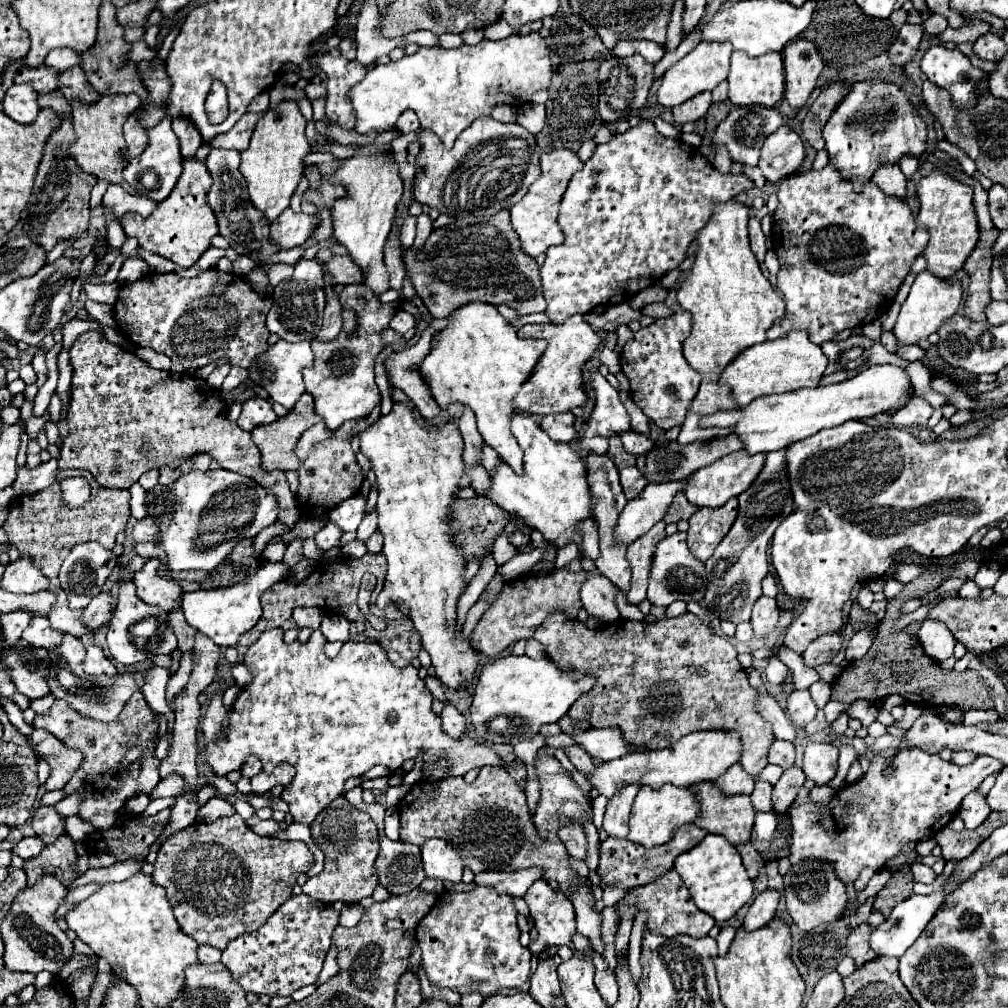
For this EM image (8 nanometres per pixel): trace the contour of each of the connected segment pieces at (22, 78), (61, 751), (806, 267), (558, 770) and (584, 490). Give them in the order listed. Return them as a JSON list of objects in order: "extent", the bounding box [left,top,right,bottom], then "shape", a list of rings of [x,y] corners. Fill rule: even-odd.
[{"extent":[14,64,58,92],"shape":[[[42,64],[42,66],[38,66],[38,68],[32,68],[32,66],[22,66],[18,72],[16,72],[16,76],[14,76],[14,82],[18,82],[18,84],[30,84],[30,86],[34,86],[34,90],[36,92],[52,92],[52,90],[56,90],[58,88],[58,84],[56,84],[56,70],[54,68],[50,68],[50,66],[46,66],[46,64]]]},{"extent":[28,730,82,790],"shape":[[[34,730],[28,736],[28,742],[38,752],[38,756],[44,758],[50,764],[50,768],[52,768],[52,772],[50,772],[44,788],[46,790],[64,788],[64,784],[72,778],[72,774],[80,766],[82,754],[78,750],[66,748],[58,738],[54,738],[46,730]]]},{"extent":[768,164,929,344],"shape":[[[828,164],[826,168],[822,170],[810,170],[810,172],[798,172],[798,174],[792,174],[788,178],[784,178],[780,182],[780,188],[778,188],[778,208],[774,212],[774,228],[772,228],[772,242],[774,242],[774,250],[776,250],[776,256],[778,256],[778,262],[780,262],[780,272],[778,272],[778,290],[784,294],[784,302],[786,302],[786,314],[780,322],[776,322],[768,332],[768,340],[774,340],[774,338],[782,338],[786,336],[786,332],[790,330],[804,330],[808,332],[810,340],[814,344],[822,344],[826,340],[830,340],[836,332],[842,332],[846,328],[856,328],[856,326],[864,326],[864,324],[870,324],[874,320],[878,320],[884,312],[888,312],[888,308],[892,306],[894,298],[896,298],[896,292],[900,288],[900,284],[904,282],[904,278],[908,276],[908,270],[914,262],[914,258],[922,254],[924,246],[929,241],[929,233],[926,230],[921,229],[914,222],[914,216],[908,208],[908,204],[904,200],[898,200],[896,196],[886,196],[876,184],[872,182],[866,182],[862,186],[860,192],[854,190],[852,182],[848,180],[842,180],[838,176],[838,170],[834,168],[834,164]]]},{"extent":[532,754,592,836],"shape":[[[536,754],[534,770],[536,770],[536,776],[540,782],[540,800],[538,800],[538,806],[532,814],[532,820],[534,820],[534,826],[540,836],[546,836],[548,832],[556,832],[562,824],[580,822],[580,816],[584,812],[592,812],[588,798],[582,794],[582,790],[576,786],[576,782],[568,776],[568,772],[562,768],[562,764],[554,756]],[[566,816],[568,816],[568,820],[566,820]]]},{"extent":[482,414,590,546],"shape":[[[512,414],[512,434],[524,452],[524,470],[516,474],[506,462],[498,462],[490,472],[490,486],[482,492],[494,504],[504,508],[508,514],[518,516],[532,528],[540,530],[548,542],[566,546],[568,542],[580,542],[576,522],[590,518],[590,490],[586,482],[586,466],[582,456],[564,442],[554,442],[536,424],[532,416]]]}]

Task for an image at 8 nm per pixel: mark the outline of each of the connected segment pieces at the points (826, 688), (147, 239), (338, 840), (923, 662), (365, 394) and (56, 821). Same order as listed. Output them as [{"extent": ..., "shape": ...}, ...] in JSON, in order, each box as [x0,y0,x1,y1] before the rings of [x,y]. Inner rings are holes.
[{"extent":[808,682,830,708],"shape":[[[816,682],[816,684],[812,684],[808,690],[810,690],[812,700],[816,702],[818,708],[824,708],[826,702],[830,700],[830,684],[826,684],[826,682]]]},{"extent":[120,158,218,268],"shape":[[[190,158],[182,162],[182,166],[184,166],[184,172],[178,184],[174,186],[170,196],[162,200],[148,218],[142,218],[140,214],[130,214],[130,216],[124,216],[120,224],[126,236],[136,238],[144,250],[158,254],[166,260],[172,260],[174,264],[182,268],[190,268],[210,248],[210,240],[212,236],[218,234],[218,226],[216,226],[214,212],[206,204],[206,194],[212,184],[206,164],[198,162],[196,158]]]},{"extent":[302,796,378,904],"shape":[[[344,796],[330,802],[310,824],[310,834],[316,846],[324,852],[324,870],[308,878],[302,886],[302,892],[320,900],[324,904],[344,902],[358,904],[362,898],[372,896],[378,884],[376,872],[376,856],[378,856],[378,830],[372,818],[360,810],[356,810]]]},{"extent":[832,596,994,710],"shape":[[[898,596],[892,598],[888,602],[888,608],[886,608],[886,616],[884,620],[878,624],[878,632],[874,636],[874,644],[872,648],[856,662],[850,662],[846,666],[846,670],[840,674],[840,678],[832,684],[832,700],[838,700],[838,702],[844,702],[844,704],[852,704],[856,700],[880,700],[884,696],[890,696],[890,694],[900,694],[904,700],[908,702],[916,702],[918,706],[958,706],[958,708],[964,708],[964,710],[970,710],[970,708],[978,708],[978,710],[994,710],[994,700],[992,700],[992,690],[982,682],[982,678],[978,676],[976,670],[964,670],[964,672],[956,672],[956,670],[946,670],[942,668],[940,662],[932,660],[920,646],[918,638],[912,636],[910,632],[906,630],[894,630],[894,624],[896,624],[896,618],[902,616],[902,606],[904,606],[904,600],[900,600]]]},{"extent":[304,284,396,432],"shape":[[[356,284],[356,286],[344,286],[340,292],[340,302],[358,314],[358,328],[352,336],[346,336],[340,332],[340,336],[332,342],[318,342],[312,340],[312,350],[314,350],[314,366],[304,370],[304,384],[306,392],[314,396],[316,404],[316,414],[322,416],[326,422],[326,428],[330,432],[338,430],[346,420],[358,420],[370,414],[376,406],[380,406],[380,392],[374,382],[374,366],[376,366],[376,356],[380,354],[378,350],[372,348],[370,344],[370,334],[382,332],[390,318],[396,312],[396,304],[382,304],[368,288]],[[358,298],[366,298],[366,302],[358,302]]]},{"extent":[32,806,64,842],"shape":[[[40,806],[32,818],[34,832],[44,840],[44,842],[54,842],[62,832],[64,832],[64,822],[62,816],[54,810],[54,806]]]}]

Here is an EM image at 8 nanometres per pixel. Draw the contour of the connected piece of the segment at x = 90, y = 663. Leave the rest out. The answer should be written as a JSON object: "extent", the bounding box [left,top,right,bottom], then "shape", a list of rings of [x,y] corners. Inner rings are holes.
{"extent":[82,646,118,676],"shape":[[[88,646],[86,648],[86,658],[82,662],[82,668],[84,668],[86,674],[108,674],[108,676],[114,676],[118,672],[114,662],[110,662],[98,646]]]}

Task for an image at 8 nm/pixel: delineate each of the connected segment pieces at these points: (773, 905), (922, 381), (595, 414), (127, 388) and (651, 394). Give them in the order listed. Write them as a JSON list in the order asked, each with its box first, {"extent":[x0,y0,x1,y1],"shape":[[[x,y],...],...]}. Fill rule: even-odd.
[{"extent":[742,890,780,932],"shape":[[[764,890],[762,894],[758,894],[758,898],[752,902],[744,918],[744,924],[742,924],[744,930],[752,932],[752,930],[762,928],[766,922],[770,922],[778,908],[778,898],[780,894],[776,890]]]},{"extent":[905,362,946,408],"shape":[[[908,362],[905,367],[905,371],[910,376],[912,386],[914,386],[914,392],[918,396],[922,396],[924,400],[928,400],[934,408],[938,406],[944,406],[946,404],[946,396],[944,394],[938,394],[932,384],[930,384],[930,372],[920,364],[920,362]]]},{"extent":[576,370,632,454],"shape":[[[598,370],[590,372],[590,386],[596,394],[596,404],[590,418],[586,420],[586,428],[576,446],[586,452],[606,454],[608,450],[606,438],[630,430],[632,426],[626,408],[618,398],[618,392],[608,384],[608,380]]]},{"extent":[58,332,300,528],"shape":[[[86,332],[86,334],[80,334],[76,338],[76,342],[72,344],[70,348],[70,364],[74,368],[74,374],[72,374],[72,390],[70,390],[70,408],[68,408],[68,436],[64,438],[64,444],[62,444],[62,450],[60,450],[60,460],[58,460],[58,468],[60,470],[68,470],[68,468],[82,468],[82,470],[88,470],[92,472],[92,476],[98,480],[100,486],[106,486],[106,488],[130,488],[144,472],[152,470],[152,468],[162,468],[162,466],[178,466],[186,456],[192,456],[196,452],[208,452],[214,460],[218,460],[218,464],[226,470],[232,470],[232,472],[240,472],[242,476],[248,476],[252,480],[256,480],[262,488],[266,488],[266,492],[270,492],[272,496],[278,498],[278,522],[292,528],[298,520],[300,520],[300,508],[298,508],[298,500],[292,496],[290,488],[288,488],[288,482],[286,482],[286,476],[282,470],[274,470],[274,472],[266,472],[262,470],[260,466],[260,452],[256,448],[256,444],[252,442],[250,438],[250,432],[244,432],[242,428],[238,428],[236,422],[228,422],[226,420],[226,404],[218,398],[218,390],[210,388],[204,380],[194,380],[190,374],[176,374],[176,372],[164,372],[164,370],[156,370],[152,368],[150,364],[146,364],[144,360],[140,360],[134,352],[128,352],[120,346],[114,346],[112,342],[108,342],[100,332]]]},{"extent":[620,310,700,430],"shape":[[[678,310],[668,318],[660,318],[646,328],[640,328],[632,340],[626,342],[620,354],[622,372],[630,380],[630,396],[642,412],[662,430],[684,422],[686,410],[700,386],[700,374],[686,362],[682,342],[690,334],[690,314]]]}]

